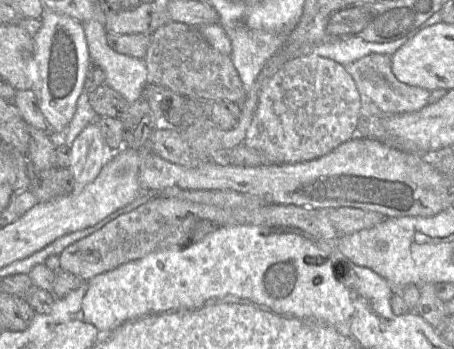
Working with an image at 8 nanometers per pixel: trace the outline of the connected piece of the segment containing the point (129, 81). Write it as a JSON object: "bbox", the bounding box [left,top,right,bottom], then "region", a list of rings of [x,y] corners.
{"bbox":[82,19,148,103],"region":[[[95,19],[82,22],[88,45],[90,61],[99,65],[105,73],[105,83],[119,92],[129,103],[143,97],[148,82],[148,72],[144,60],[118,53],[111,49],[106,41],[104,25]]]}

